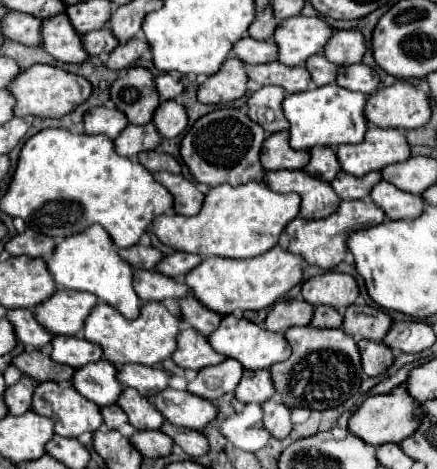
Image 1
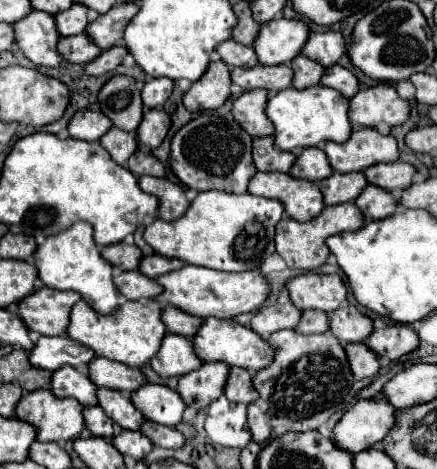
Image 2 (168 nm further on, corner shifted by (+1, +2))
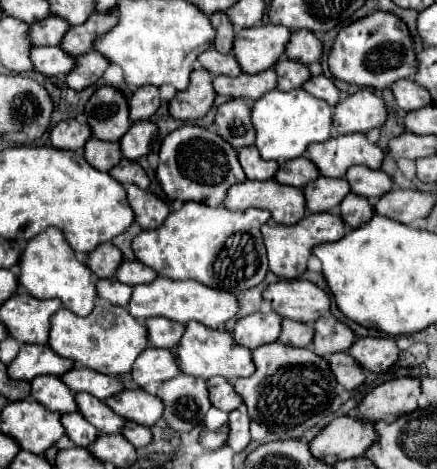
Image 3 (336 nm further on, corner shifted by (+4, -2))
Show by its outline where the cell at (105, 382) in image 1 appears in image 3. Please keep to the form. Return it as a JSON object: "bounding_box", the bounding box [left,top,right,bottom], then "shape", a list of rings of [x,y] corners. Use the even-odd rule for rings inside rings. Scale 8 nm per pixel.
{"bounding_box":[30,376,76,414],"shape":[[[36,376],[30,382],[30,386],[30,396],[48,410],[60,414],[76,412],[74,394],[64,386],[64,382],[58,376]]]}

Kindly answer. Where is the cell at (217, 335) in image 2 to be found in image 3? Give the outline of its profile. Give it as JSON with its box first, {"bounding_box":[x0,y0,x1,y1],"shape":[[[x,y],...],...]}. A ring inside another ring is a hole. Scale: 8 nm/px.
{"bounding_box":[172,322,254,382],"shape":[[[198,322],[186,324],[186,332],[184,332],[182,340],[178,342],[178,346],[172,348],[172,352],[174,352],[178,368],[184,374],[196,376],[196,378],[202,378],[202,380],[208,380],[212,376],[222,376],[222,378],[232,382],[236,378],[254,374],[252,354],[246,348],[238,346],[232,340],[230,332],[226,332],[226,330],[212,330],[212,328],[206,328],[204,324],[198,324]]]}

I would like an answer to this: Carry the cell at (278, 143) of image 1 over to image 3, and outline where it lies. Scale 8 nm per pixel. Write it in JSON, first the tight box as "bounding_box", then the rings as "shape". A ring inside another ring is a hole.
{"bounding_box":[238,146,278,180],"shape":[[[254,146],[238,150],[238,160],[240,160],[248,180],[270,180],[278,170],[278,162],[262,160],[260,152]]]}

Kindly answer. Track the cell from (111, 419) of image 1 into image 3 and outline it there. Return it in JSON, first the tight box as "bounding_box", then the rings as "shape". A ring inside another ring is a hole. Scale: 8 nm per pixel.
{"bounding_box":[60,412,98,448],"shape":[[[70,412],[70,414],[62,414],[60,418],[66,436],[74,442],[74,446],[86,448],[88,444],[92,444],[98,436],[98,430],[92,428],[92,424],[88,424],[80,412]]]}

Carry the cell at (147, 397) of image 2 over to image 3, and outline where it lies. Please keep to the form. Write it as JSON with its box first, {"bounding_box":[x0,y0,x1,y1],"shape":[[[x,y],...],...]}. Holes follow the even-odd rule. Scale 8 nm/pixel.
{"bounding_box":[104,390,164,426],"shape":[[[122,390],[104,400],[118,416],[124,420],[134,420],[142,426],[154,426],[164,412],[164,404],[158,396],[152,396],[144,390]]]}

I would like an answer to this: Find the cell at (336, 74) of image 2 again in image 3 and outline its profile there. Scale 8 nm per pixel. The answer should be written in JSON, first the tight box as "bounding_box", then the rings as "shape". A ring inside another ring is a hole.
{"bounding_box":[302,74,340,106],"shape":[[[322,74],[310,78],[306,84],[302,84],[302,90],[312,94],[314,98],[328,102],[330,106],[336,106],[340,102],[340,90],[334,86],[334,82],[330,78],[326,78]]]}

